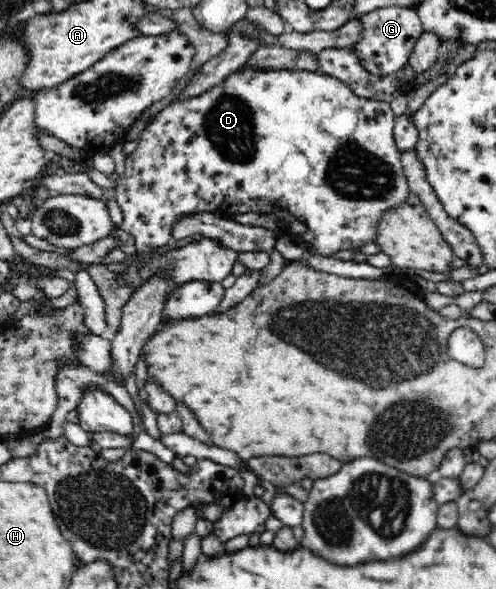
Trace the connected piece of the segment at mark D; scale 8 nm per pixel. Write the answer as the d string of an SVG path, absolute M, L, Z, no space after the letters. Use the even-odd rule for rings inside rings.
M293 69L235 71L219 86L203 91L195 98L175 101L151 119L138 140L138 146L126 155L123 178L118 180L115 189L112 190L125 217L123 224L120 225L121 229L135 237L137 251L145 251L167 245L171 238L171 226L181 216L201 212L224 216L255 213L258 216L275 217L282 225L279 237L294 239L302 249L317 252L324 257L331 257L339 251L361 249L375 242L383 216L395 208L405 206L410 198L411 192L401 162L403 152L397 148L394 139L395 118L390 103L361 98L348 84L333 76Z

